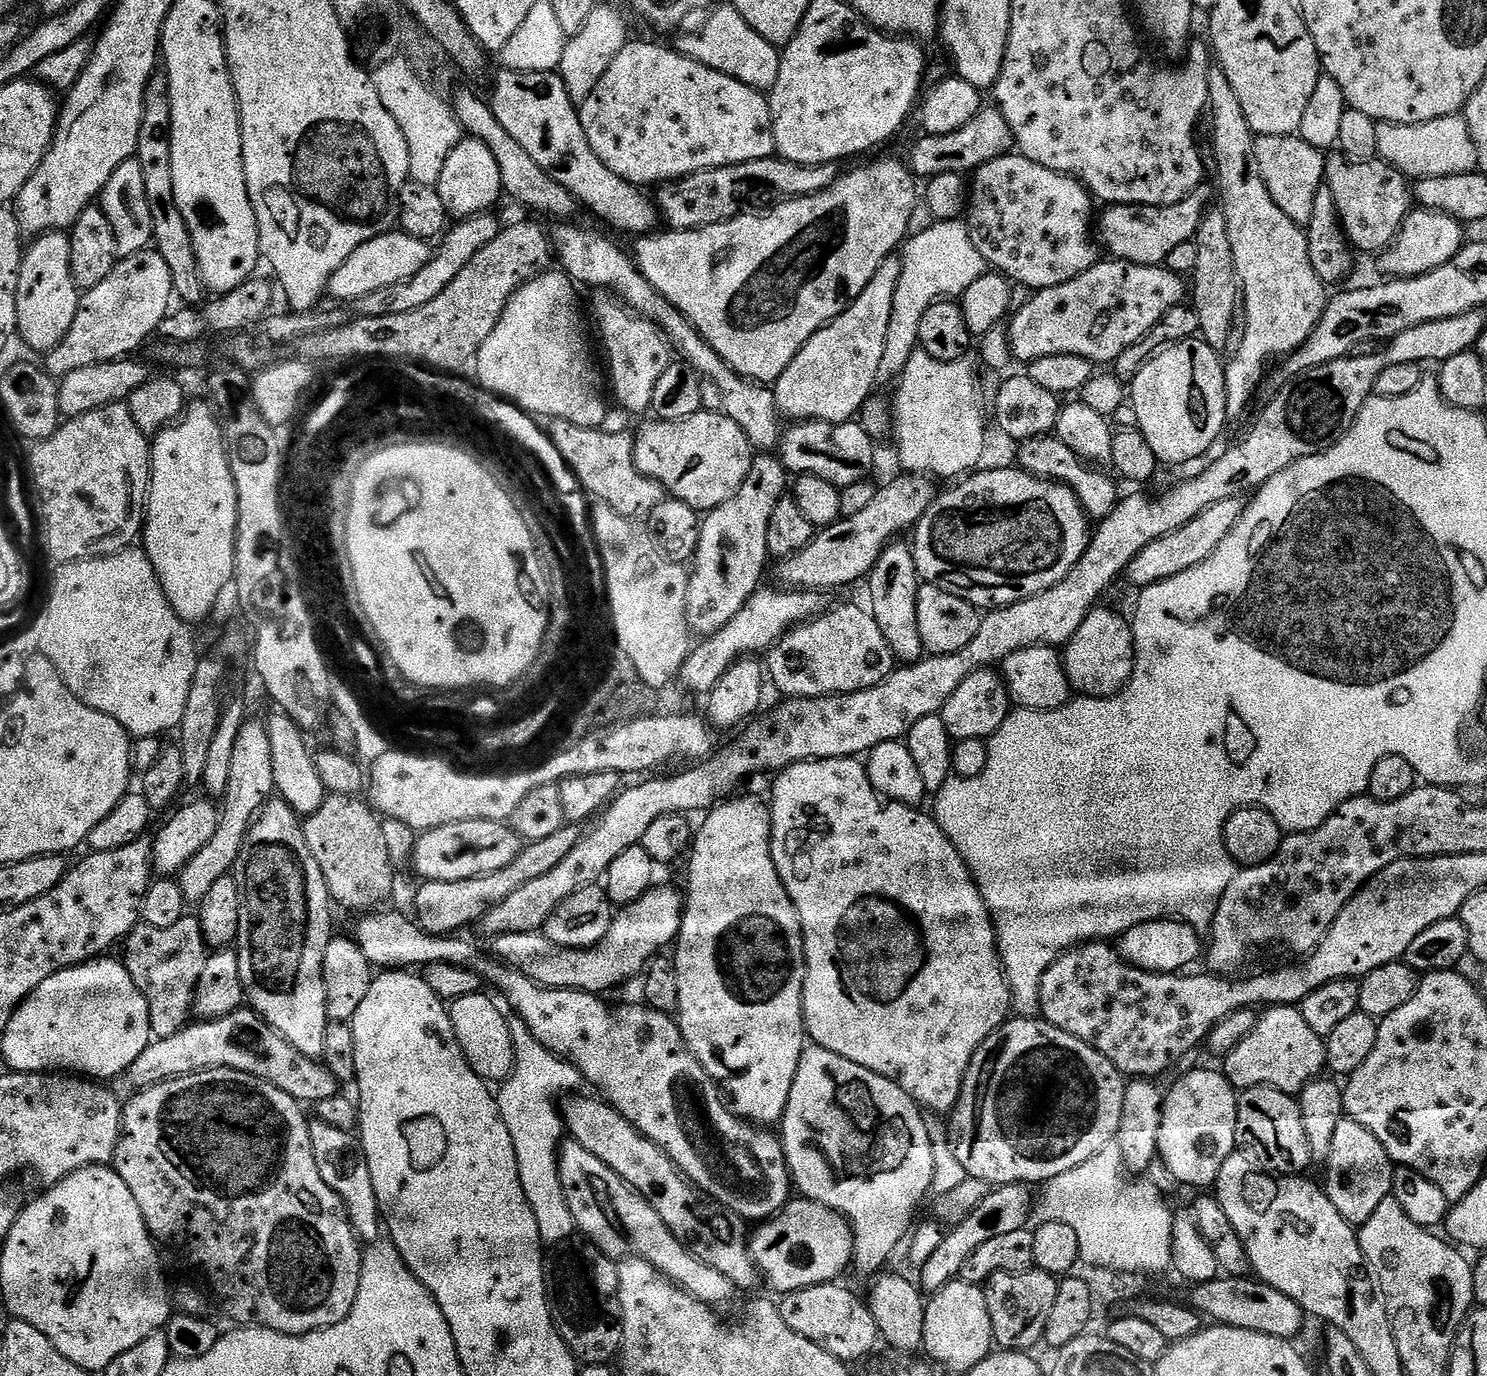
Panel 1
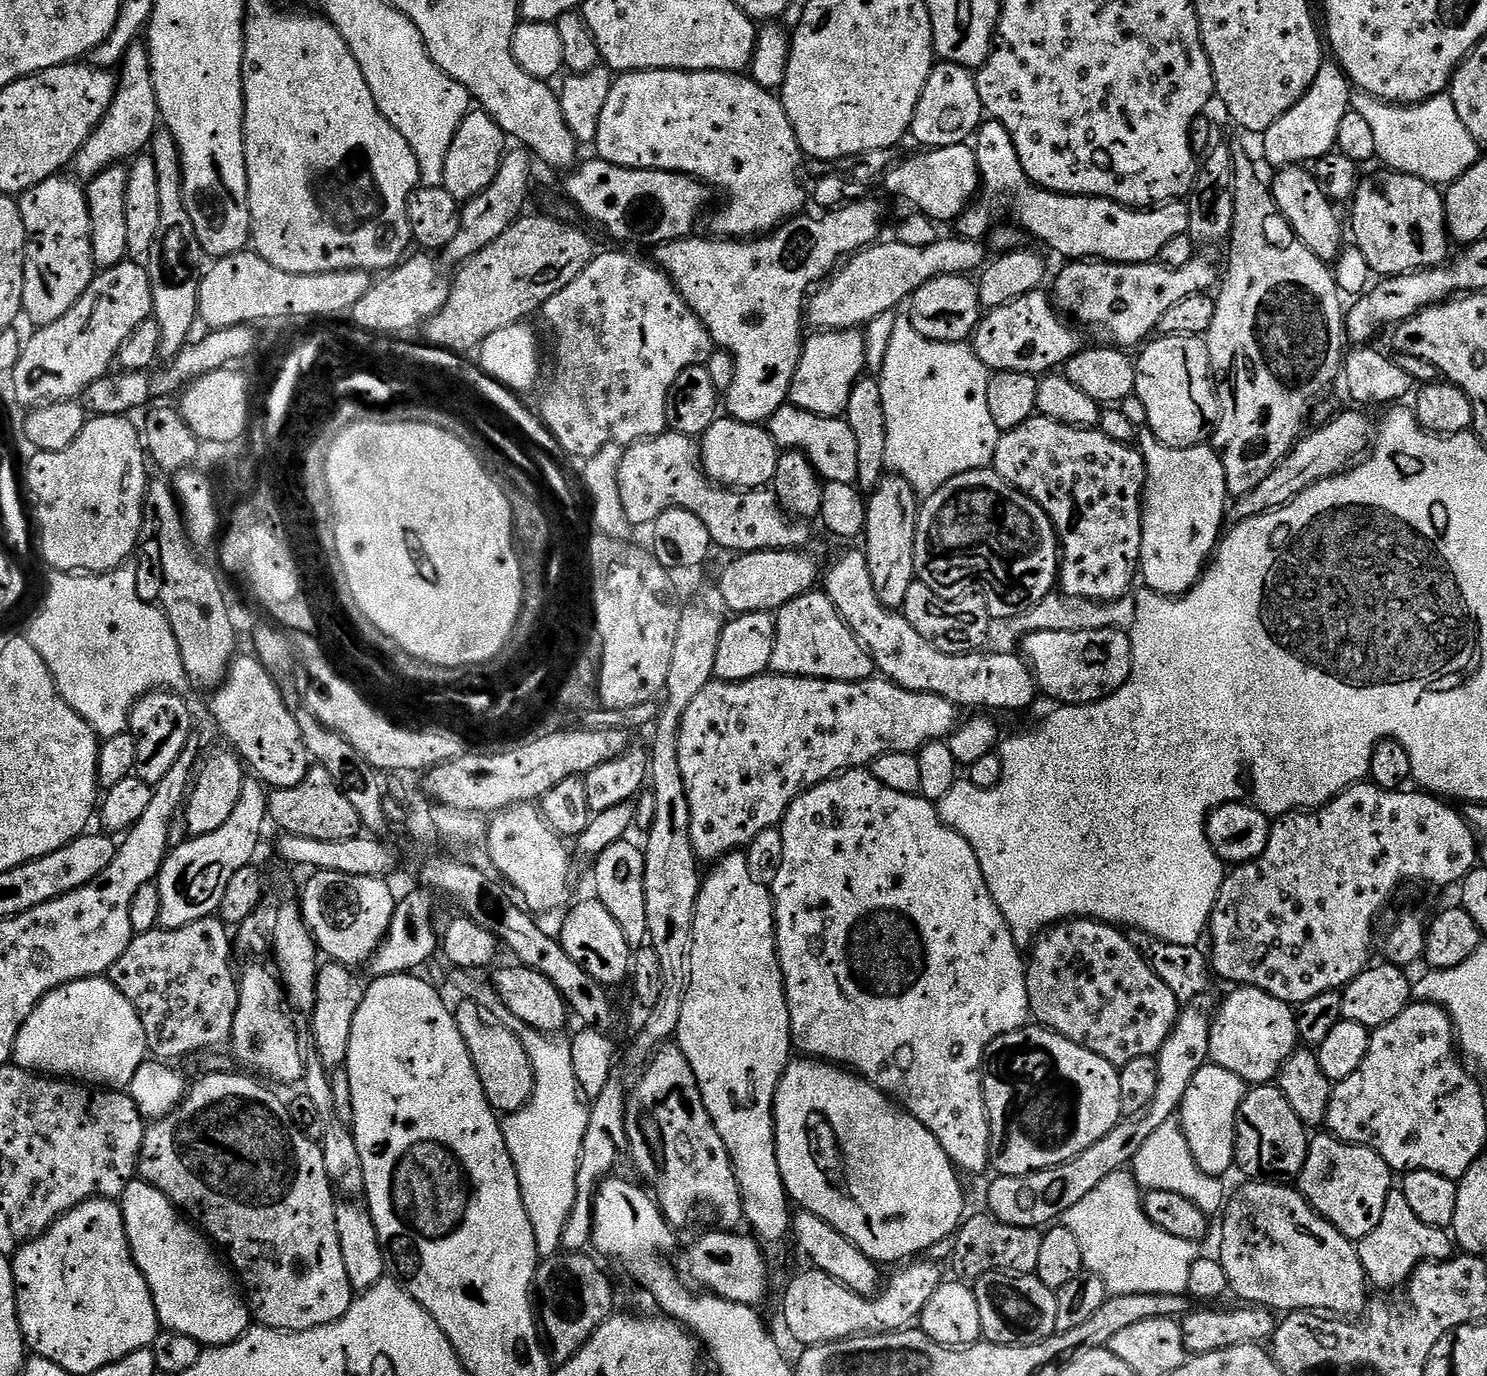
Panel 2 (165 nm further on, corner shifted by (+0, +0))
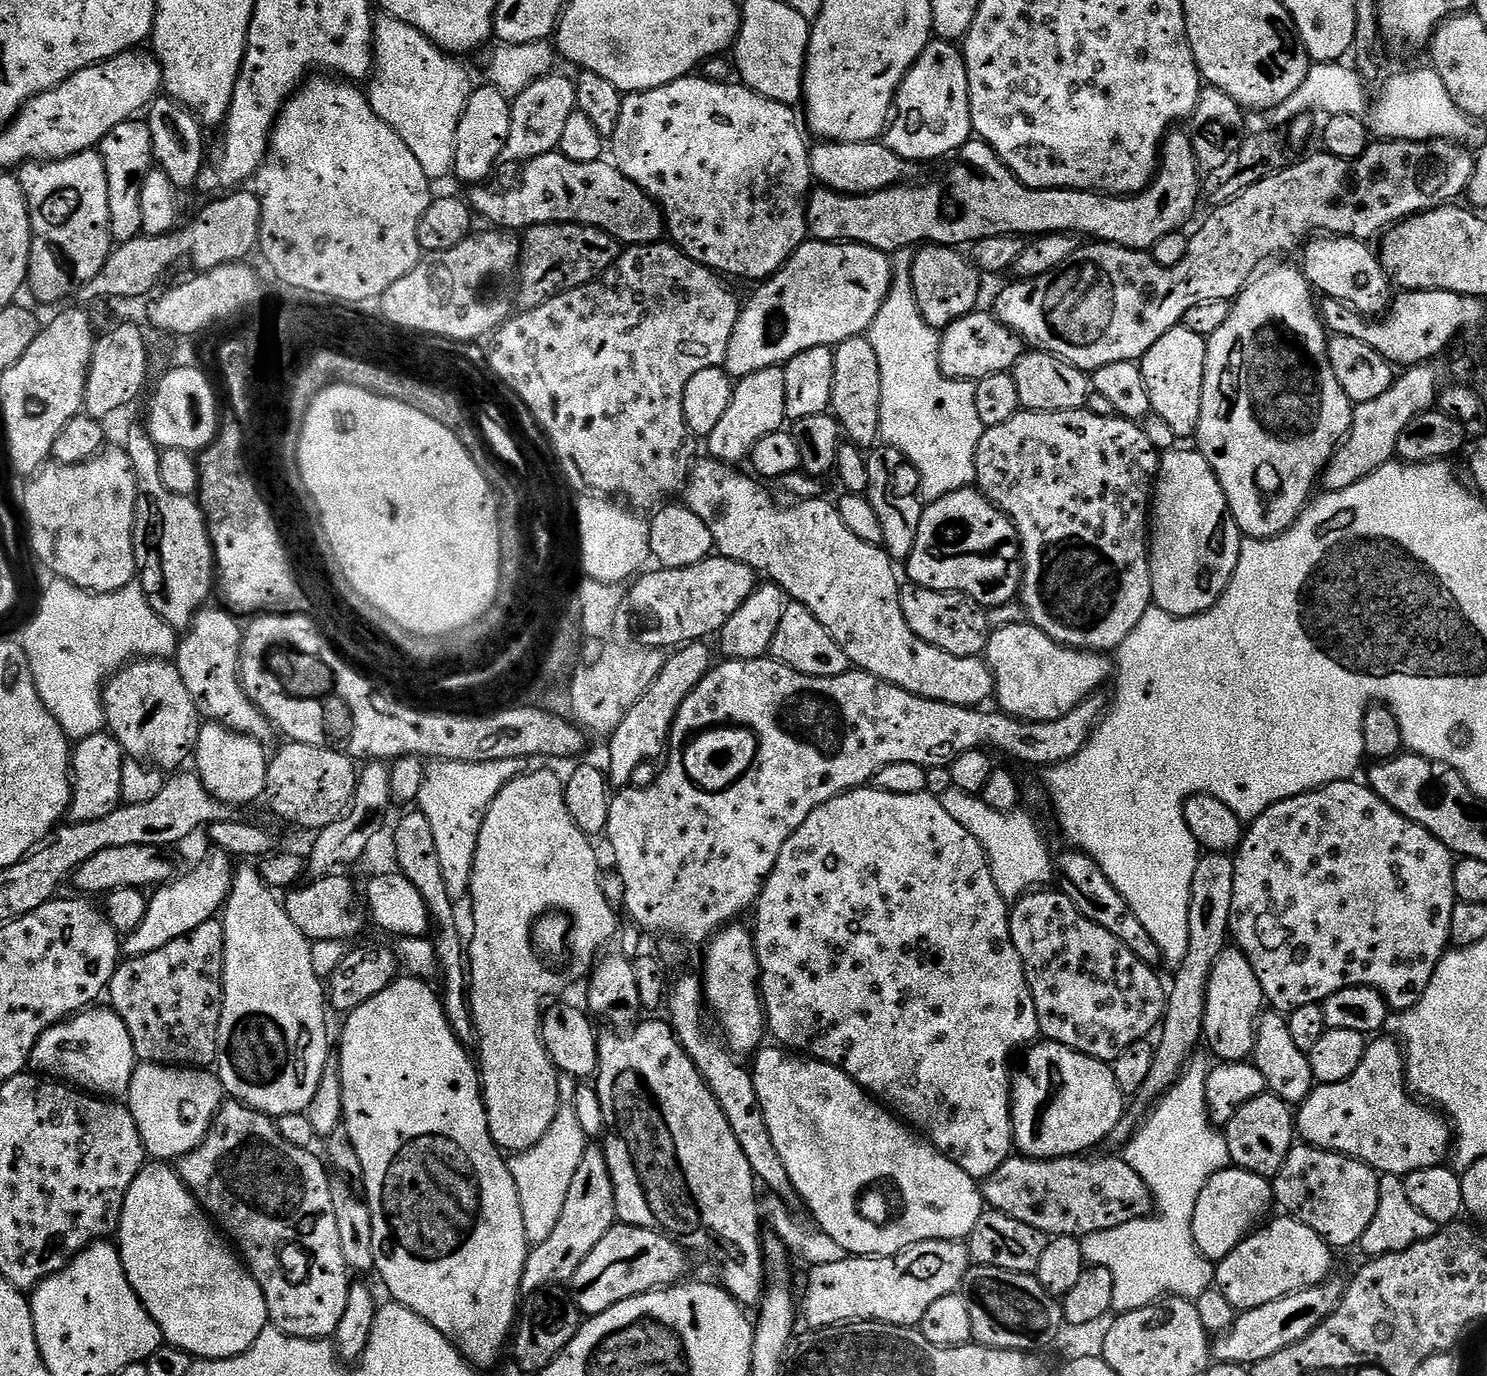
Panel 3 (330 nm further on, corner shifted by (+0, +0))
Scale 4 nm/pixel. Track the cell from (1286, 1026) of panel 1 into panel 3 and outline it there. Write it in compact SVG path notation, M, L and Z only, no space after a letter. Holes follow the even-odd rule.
M1235 946L1225 947L1210 974L1202 1037L1217 1061L1244 1062L1251 1057L1256 1044L1256 1026L1265 1008L1264 991L1246 954Z

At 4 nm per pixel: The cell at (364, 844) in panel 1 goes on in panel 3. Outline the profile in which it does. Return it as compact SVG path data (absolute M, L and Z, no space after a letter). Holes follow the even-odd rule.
M284 742L268 762L266 774L266 786L264 787L263 803L268 803L268 808L280 820L288 824L297 824L300 828L312 828L319 830L330 826L334 821L345 815L346 809L352 803L352 795L356 789L358 779L357 769L353 761L342 752L336 752L333 748L319 748L318 746L306 746Z

